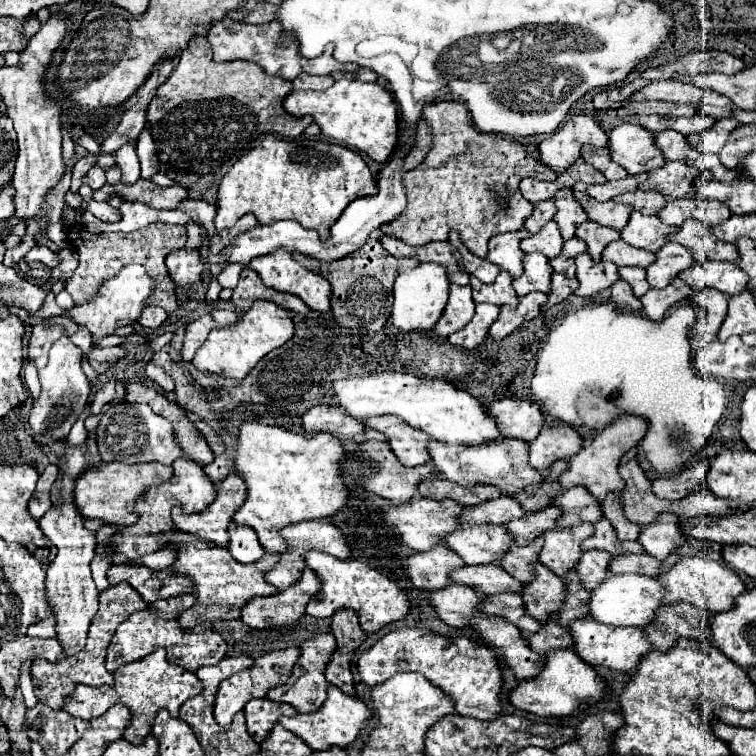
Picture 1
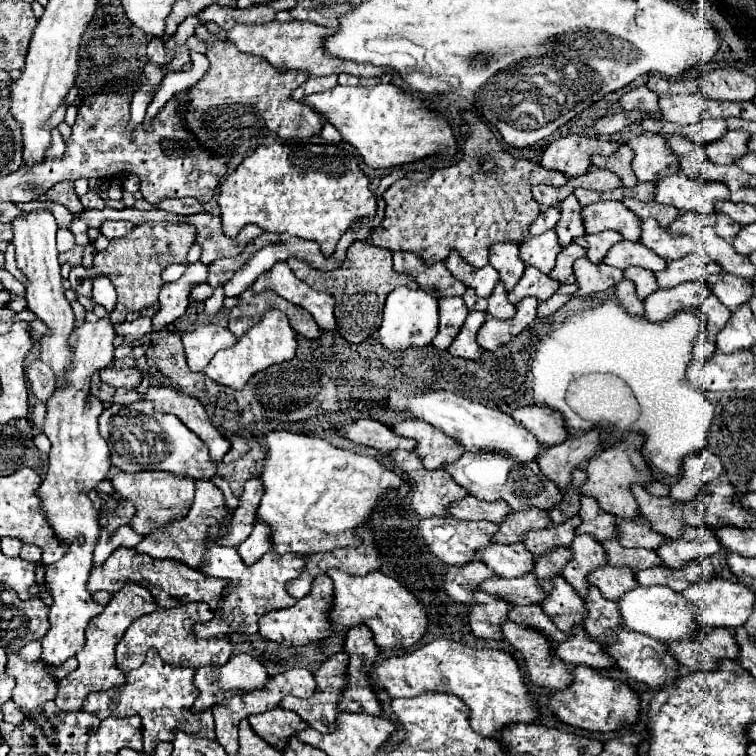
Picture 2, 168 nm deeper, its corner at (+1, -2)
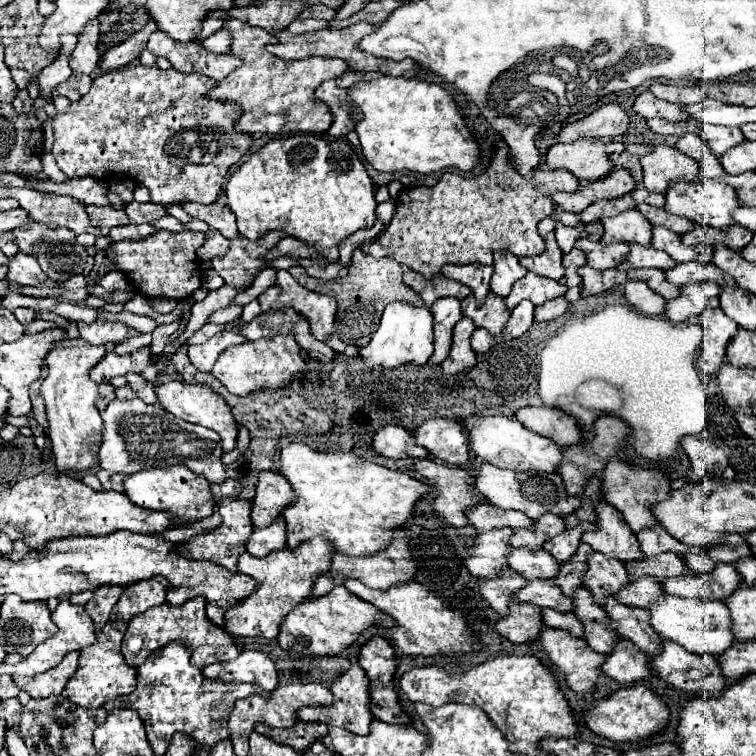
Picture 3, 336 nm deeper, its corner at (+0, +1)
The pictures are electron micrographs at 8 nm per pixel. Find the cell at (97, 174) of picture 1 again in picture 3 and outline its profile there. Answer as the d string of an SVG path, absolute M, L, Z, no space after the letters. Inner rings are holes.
M89 206L87 214L93 220L93 224L97 224L101 228L101 232L105 236L109 234L109 228L129 222L129 218L125 216L123 210L115 210L115 208L109 208L109 206L103 206L103 208L101 206Z

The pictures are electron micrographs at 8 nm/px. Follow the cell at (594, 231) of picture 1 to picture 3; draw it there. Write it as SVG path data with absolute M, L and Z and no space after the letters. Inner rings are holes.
M579 238L575 246L587 254L587 264L597 270L617 266L621 260L625 260L625 256L629 252L629 244L625 244L625 242L601 244L601 242L593 242L589 238Z

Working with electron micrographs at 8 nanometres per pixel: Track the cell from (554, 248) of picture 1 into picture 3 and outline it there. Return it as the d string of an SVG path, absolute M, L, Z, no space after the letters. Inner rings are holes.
M549 232L545 236L545 250L537 256L525 256L519 258L519 264L525 266L527 270L539 274L539 276L547 276L553 280L559 280L563 276L563 264L561 264L561 248L555 242L555 232Z

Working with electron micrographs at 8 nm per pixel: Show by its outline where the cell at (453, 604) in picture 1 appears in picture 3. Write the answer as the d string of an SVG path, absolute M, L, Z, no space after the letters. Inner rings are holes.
M509 602L509 614L501 616L495 624L495 630L501 638L507 638L509 642L521 644L527 640L533 640L537 636L537 628L543 628L541 616L537 616L539 608L529 602Z

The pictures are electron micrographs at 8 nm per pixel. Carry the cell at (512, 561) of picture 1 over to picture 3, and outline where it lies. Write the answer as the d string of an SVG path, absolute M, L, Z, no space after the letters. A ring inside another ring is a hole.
M581 542L571 560L559 564L559 572L555 576L555 584L565 592L565 596L573 596L573 588L581 586L581 572L585 568L585 556L591 552L589 544Z

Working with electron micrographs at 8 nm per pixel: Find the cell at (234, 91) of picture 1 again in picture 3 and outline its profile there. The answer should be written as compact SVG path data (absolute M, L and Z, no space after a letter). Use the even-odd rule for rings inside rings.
M225 20L225 26L231 32L231 54L241 58L243 64L225 76L207 92L207 98L219 102L235 102L241 108L247 108L237 120L235 128L247 134L297 134L311 132L321 134L327 132L333 114L329 108L317 100L313 100L313 90L329 78L337 78L347 70L347 64L339 58L305 58L297 62L285 62L265 50L265 44L273 40L267 30L253 28L241 20Z

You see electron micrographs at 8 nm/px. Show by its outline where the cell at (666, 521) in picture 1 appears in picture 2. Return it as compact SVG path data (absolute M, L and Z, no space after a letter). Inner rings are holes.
M686 527L680 539L670 539L670 543L656 549L664 565L670 569L680 569L692 559L712 557L720 551L722 545L710 527Z

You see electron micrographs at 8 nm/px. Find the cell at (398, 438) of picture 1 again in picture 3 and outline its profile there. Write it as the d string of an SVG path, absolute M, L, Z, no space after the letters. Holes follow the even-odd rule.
M429 418L413 432L413 436L433 458L447 464L461 466L469 460L469 438L457 420Z

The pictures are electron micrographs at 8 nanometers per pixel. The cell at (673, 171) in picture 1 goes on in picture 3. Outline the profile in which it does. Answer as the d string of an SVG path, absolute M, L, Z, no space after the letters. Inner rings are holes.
M677 180L671 184L671 188L665 194L667 212L685 216L695 224L703 224L703 226L711 226L711 228L719 228L719 230L727 228L733 222L731 214L733 214L733 208L737 208L737 206L739 206L737 194L733 192L733 188L729 184L725 184L721 180L705 180L705 182Z

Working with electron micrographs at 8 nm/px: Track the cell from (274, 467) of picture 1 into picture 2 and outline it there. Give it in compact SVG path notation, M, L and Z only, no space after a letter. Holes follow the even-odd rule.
M272 431L264 437L268 447L264 471L260 475L264 483L264 497L258 507L258 519L262 519L272 529L274 551L280 555L312 555L326 553L338 547L356 547L362 539L356 535L356 529L370 521L372 511L382 501L386 491L398 489L404 481L394 471L380 465L376 459L358 455L354 451L344 451L320 437L312 435L296 435L288 431Z

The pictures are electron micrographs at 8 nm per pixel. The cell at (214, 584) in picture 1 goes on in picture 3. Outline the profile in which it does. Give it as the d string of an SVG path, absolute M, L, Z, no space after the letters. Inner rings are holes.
M317 536L309 542L303 542L295 550L275 550L265 558L253 558L243 552L237 560L237 572L249 574L259 586L253 594L243 598L240 603L231 607L225 613L225 632L231 636L263 636L273 640L279 632L279 624L283 616L287 616L299 600L311 596L313 590L313 576L327 572L331 564L331 554L335 550L329 548L329 540Z

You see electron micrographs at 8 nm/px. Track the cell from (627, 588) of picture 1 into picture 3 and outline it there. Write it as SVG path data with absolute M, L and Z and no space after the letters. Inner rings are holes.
M661 594L655 602L649 604L649 616L653 630L667 640L681 644L685 650L695 654L713 654L719 656L733 644L733 634L729 632L729 610L721 600L697 600L681 598L671 594Z

